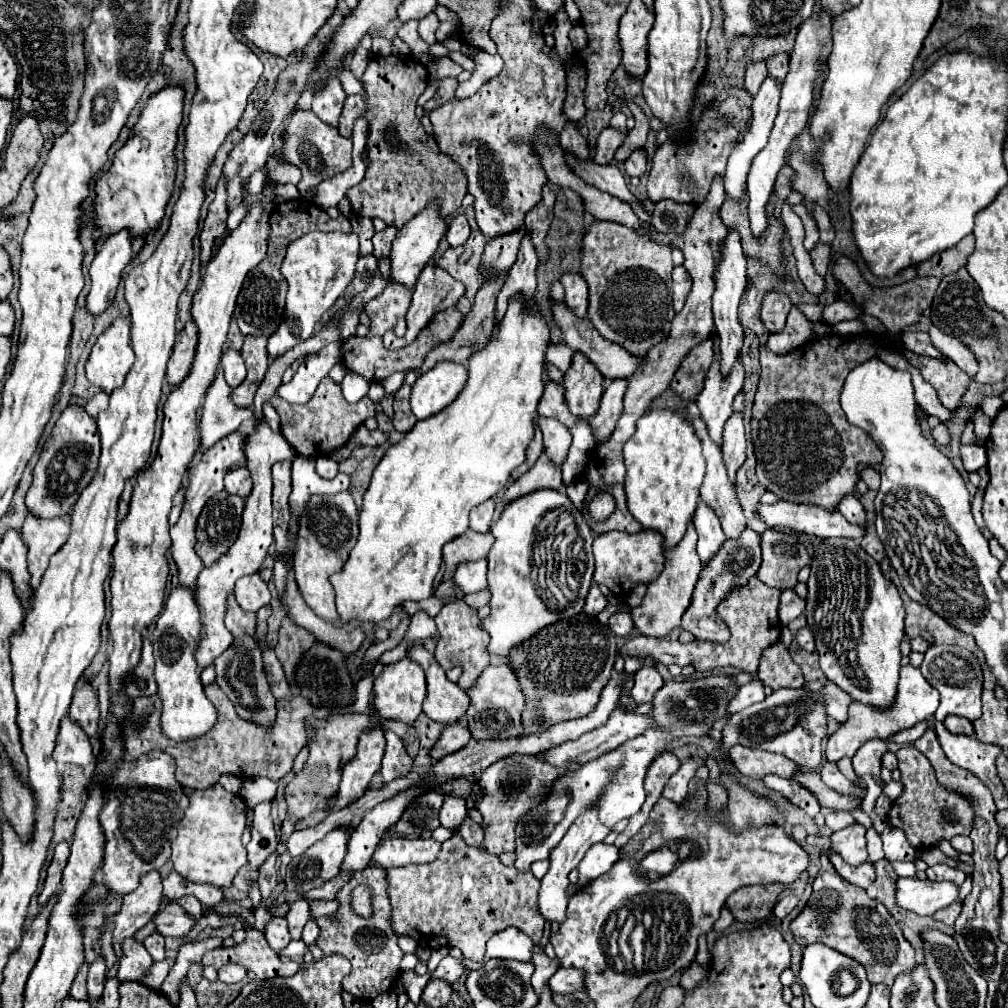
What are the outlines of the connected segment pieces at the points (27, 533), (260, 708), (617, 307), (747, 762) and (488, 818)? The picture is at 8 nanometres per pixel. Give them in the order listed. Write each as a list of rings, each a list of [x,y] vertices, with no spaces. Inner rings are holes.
[[[27,514],[21,536],[27,544],[27,564],[31,572],[31,586],[37,588],[43,572],[47,570],[49,558],[63,546],[69,536],[71,522],[65,516],[55,516],[51,520],[43,520],[35,514]]]
[[[245,636],[241,640],[235,640],[233,646],[215,660],[215,672],[217,672],[217,684],[221,690],[229,696],[229,700],[235,704],[235,710],[243,720],[251,720],[253,724],[259,724],[263,728],[271,728],[275,724],[275,698],[271,696],[267,676],[263,672],[263,658],[261,648],[255,644],[253,636]]]
[[[591,222],[583,236],[581,276],[589,286],[589,320],[605,340],[617,342],[633,354],[645,354],[649,348],[669,336],[675,316],[671,304],[671,250],[673,246],[653,240],[649,232],[631,232],[631,228],[615,222]]]
[[[733,746],[729,750],[731,760],[735,762],[735,768],[753,780],[761,780],[767,774],[775,774],[781,778],[791,778],[795,772],[799,772],[799,766],[793,764],[793,760],[787,760],[783,754],[773,754],[759,748],[745,748],[745,746]]]
[[[541,754],[535,756],[507,756],[503,760],[497,760],[495,764],[491,764],[487,770],[483,770],[479,782],[483,786],[485,796],[477,802],[477,810],[483,814],[483,822],[485,822],[485,848],[491,854],[499,854],[503,850],[515,850],[515,824],[519,820],[519,816],[523,816],[523,812],[527,812],[531,806],[535,806],[543,794],[549,790],[549,786],[553,784],[555,778],[559,778],[561,774],[579,768],[569,766],[567,770],[563,768],[551,768],[549,764],[545,764],[541,760]]]

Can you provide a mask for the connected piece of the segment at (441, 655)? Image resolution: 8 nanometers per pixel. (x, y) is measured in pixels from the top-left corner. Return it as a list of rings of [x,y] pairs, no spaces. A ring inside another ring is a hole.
[[[457,600],[449,602],[435,616],[435,624],[441,634],[441,640],[435,648],[435,660],[441,664],[441,668],[444,670],[451,669],[453,666],[461,666],[463,674],[457,684],[463,690],[471,688],[471,684],[475,684],[475,680],[481,676],[483,668],[489,666],[489,654],[485,650],[487,648],[487,634],[479,628],[479,618],[477,618],[475,610],[469,608],[467,604],[461,604],[461,608],[457,608]]]

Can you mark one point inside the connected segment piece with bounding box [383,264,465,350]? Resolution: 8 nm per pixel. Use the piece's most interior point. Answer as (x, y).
(435, 290)

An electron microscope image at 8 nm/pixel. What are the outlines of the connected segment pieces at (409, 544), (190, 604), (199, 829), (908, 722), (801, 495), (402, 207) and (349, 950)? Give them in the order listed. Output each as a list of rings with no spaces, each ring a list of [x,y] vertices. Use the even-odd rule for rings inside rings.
[[[521,294],[513,296],[509,300],[509,308],[503,316],[503,320],[499,324],[495,324],[489,340],[485,346],[477,348],[469,362],[467,362],[467,384],[463,388],[463,392],[459,392],[459,396],[439,414],[427,418],[427,420],[419,420],[397,444],[393,444],[385,456],[381,458],[381,462],[377,464],[377,468],[373,470],[373,476],[371,476],[371,482],[369,482],[369,488],[363,496],[363,508],[361,508],[361,514],[359,514],[359,540],[355,544],[355,548],[351,550],[349,554],[349,560],[347,564],[343,566],[343,570],[335,576],[331,576],[331,584],[337,592],[337,612],[341,614],[343,622],[349,622],[353,618],[359,618],[359,620],[373,620],[373,622],[379,622],[383,618],[387,618],[395,606],[399,606],[403,600],[419,600],[427,599],[429,596],[433,596],[433,582],[435,582],[435,576],[439,572],[439,566],[441,566],[441,548],[445,542],[453,540],[455,536],[463,534],[467,528],[469,528],[469,512],[473,506],[493,498],[509,480],[513,468],[521,466],[523,460],[525,460],[525,450],[529,446],[529,442],[533,440],[535,436],[535,424],[533,420],[537,418],[537,404],[543,396],[543,388],[545,388],[545,382],[547,382],[547,370],[545,370],[545,352],[547,348],[551,346],[551,330],[545,322],[545,318],[541,316],[541,312],[537,310],[537,306],[531,302],[531,300],[525,300]]]
[[[175,588],[169,594],[169,600],[163,608],[163,612],[157,618],[155,630],[153,630],[153,652],[155,652],[155,680],[159,684],[159,698],[163,702],[161,710],[161,730],[175,742],[195,740],[199,736],[205,736],[217,720],[215,706],[205,696],[197,664],[195,664],[195,652],[199,648],[199,634],[201,634],[201,622],[199,622],[199,608],[193,598],[193,590],[189,588]]]
[[[213,784],[207,790],[195,790],[179,824],[179,836],[171,842],[175,870],[191,882],[209,882],[219,888],[229,888],[233,876],[247,864],[247,850],[241,844],[243,828],[245,802],[241,796],[225,792],[221,784]]]
[[[907,664],[901,668],[899,692],[897,692],[895,704],[889,708],[889,712],[879,712],[871,706],[865,706],[865,704],[859,704],[853,700],[853,704],[849,708],[849,720],[835,734],[829,736],[827,752],[825,752],[827,760],[837,762],[843,756],[853,756],[855,750],[871,738],[885,738],[885,736],[895,734],[901,728],[911,728],[913,724],[917,724],[921,720],[929,720],[929,718],[933,718],[937,706],[939,706],[939,692],[935,692],[935,688],[931,688],[931,684],[927,684],[927,680],[919,672],[919,668],[913,668]]]
[[[829,332],[819,340],[809,340],[797,350],[783,356],[773,354],[771,350],[767,350],[767,346],[761,346],[761,380],[753,404],[751,440],[757,456],[755,472],[759,484],[765,486],[765,490],[773,492],[779,500],[795,504],[815,504],[835,512],[839,508],[839,502],[855,492],[855,486],[859,482],[859,466],[881,462],[883,456],[877,444],[867,436],[865,430],[851,426],[839,406],[839,392],[849,370],[853,370],[859,362],[875,356],[875,340],[881,340],[885,344],[885,336],[875,336],[871,332],[851,336],[837,336]]]
[[[393,54],[373,56],[363,72],[365,100],[361,102],[361,96],[349,96],[345,100],[337,126],[339,134],[351,138],[357,118],[365,118],[371,126],[371,134],[365,142],[369,160],[367,174],[363,182],[345,194],[353,210],[363,218],[381,218],[387,226],[403,228],[431,200],[443,204],[445,216],[455,216],[461,210],[461,202],[467,194],[467,176],[451,156],[439,150],[435,138],[423,130],[421,120],[415,116],[417,98],[425,92],[425,84],[427,68],[421,62]]]
[[[365,868],[357,874],[353,874],[349,886],[339,892],[337,900],[341,902],[341,908],[335,912],[335,916],[339,916],[339,924],[327,920],[327,918],[319,918],[319,928],[321,928],[321,936],[317,940],[317,946],[323,950],[323,954],[331,956],[331,954],[343,954],[347,956],[347,960],[351,962],[351,972],[343,978],[343,988],[347,992],[351,992],[355,998],[363,1000],[363,1002],[371,1002],[373,998],[377,998],[383,992],[393,990],[395,982],[401,976],[401,960],[403,960],[403,952],[397,946],[397,938],[395,930],[391,928],[391,904],[387,898],[387,882],[385,882],[385,872],[383,868]],[[359,886],[369,886],[371,888],[371,904],[373,904],[373,914],[369,918],[355,914],[355,910],[351,908],[351,892]]]

